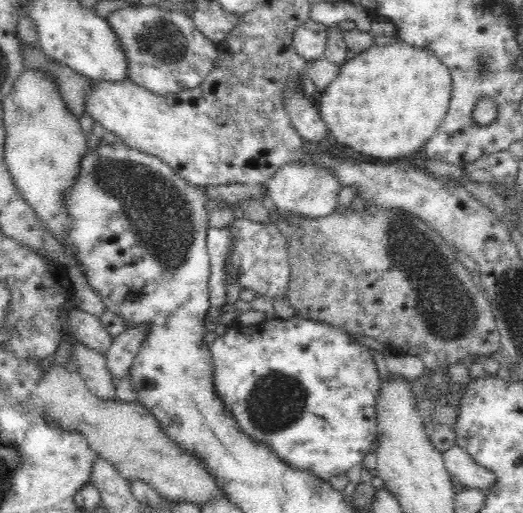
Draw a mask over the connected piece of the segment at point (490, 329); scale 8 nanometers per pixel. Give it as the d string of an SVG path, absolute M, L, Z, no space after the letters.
M359 194L353 196L350 206L339 208L338 205L332 214L320 216L320 218L306 218L301 214L283 212L276 208L274 212L268 212L268 222L278 227L280 234L284 235L286 244L289 246L289 267L291 270L289 285L287 288L287 299L295 309L295 315L311 321L325 322L330 326L339 328L348 333L359 334L377 340L384 346L395 352L412 354L423 360L425 368L431 370L442 370L448 364L468 361L470 357L484 356L489 357L492 352L501 349L500 333L496 328L495 315L491 310L491 304L484 291L478 289L472 281L472 274L466 270L462 263L455 257L455 246L449 240L438 234L427 222L420 220L409 212L401 208L384 208L377 204L372 204L369 200L364 200Z

